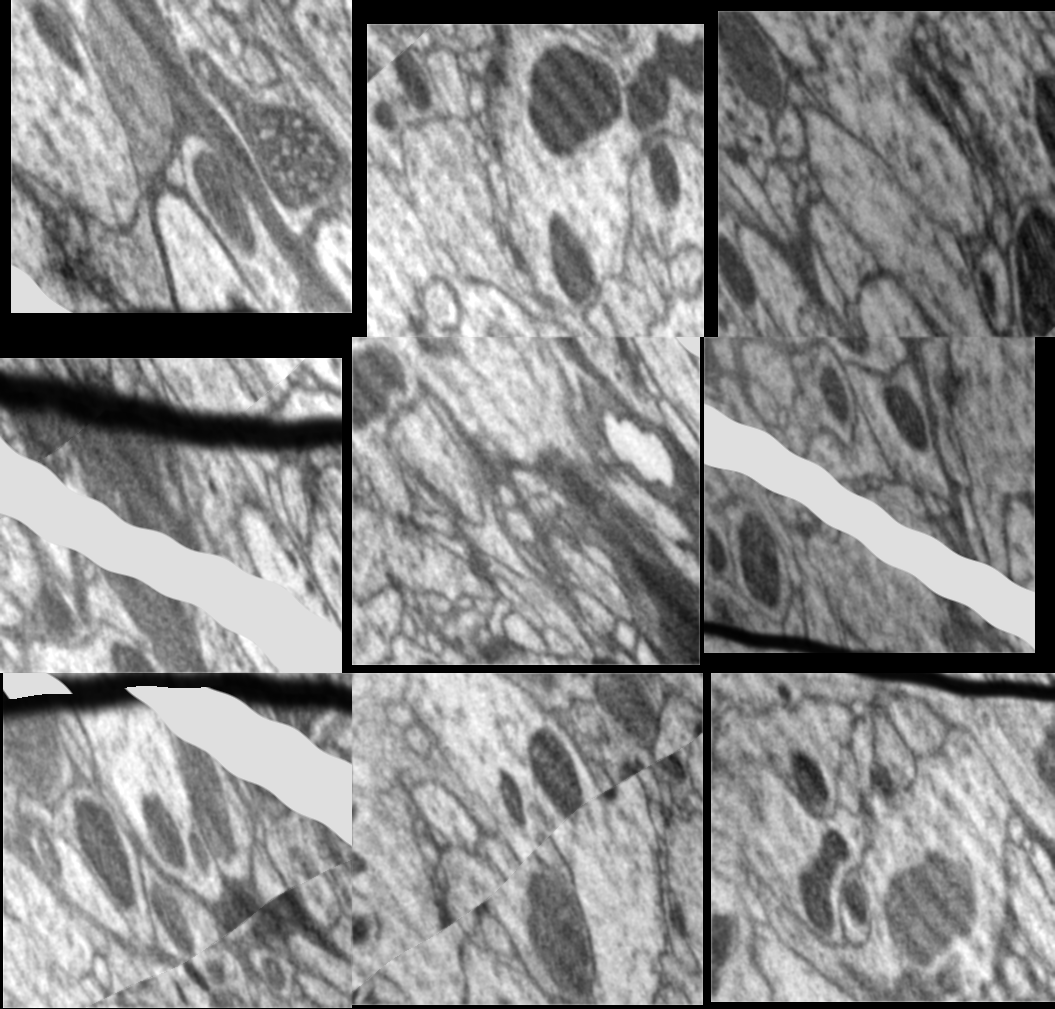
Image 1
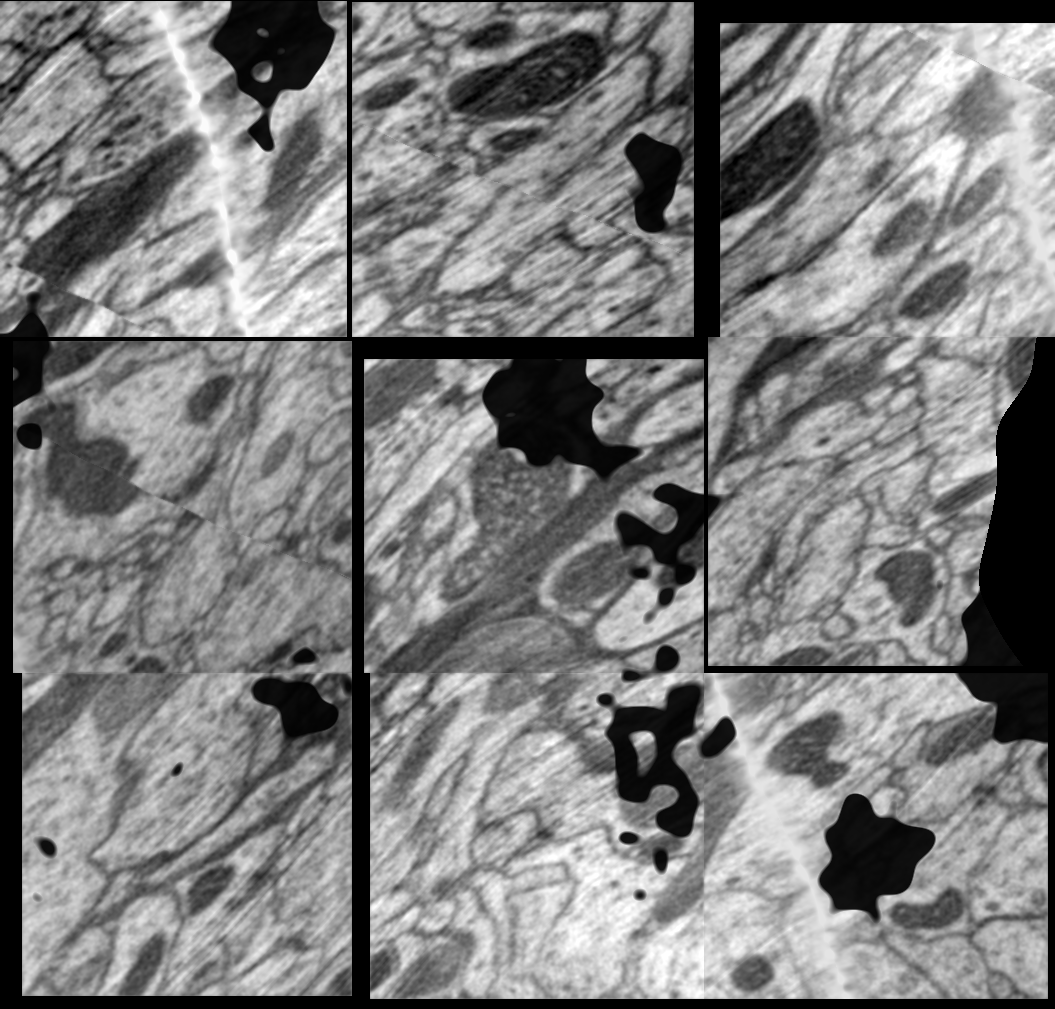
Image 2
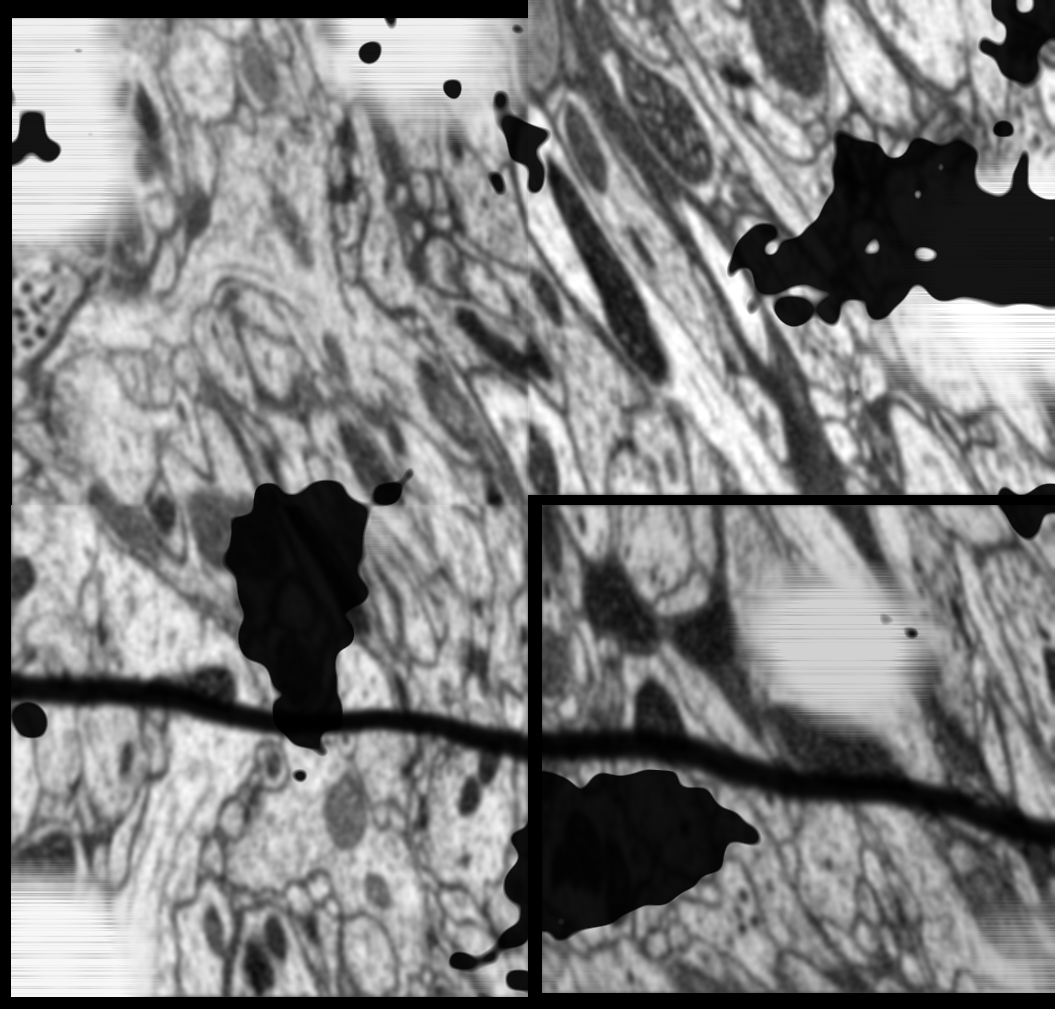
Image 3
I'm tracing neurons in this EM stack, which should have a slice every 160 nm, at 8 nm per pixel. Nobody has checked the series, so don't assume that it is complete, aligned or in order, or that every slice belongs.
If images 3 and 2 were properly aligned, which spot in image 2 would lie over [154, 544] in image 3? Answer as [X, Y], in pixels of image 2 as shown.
[703, 858]

